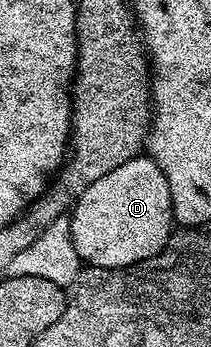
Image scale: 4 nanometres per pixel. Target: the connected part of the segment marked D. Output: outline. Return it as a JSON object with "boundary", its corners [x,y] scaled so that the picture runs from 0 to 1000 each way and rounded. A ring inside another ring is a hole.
{"boundary":[[[640,450],[602,470],[578,470],[569,481],[545,481],[545,493],[507,493],[488,516],[431,527],[431,539],[412,539],[412,550],[393,550],[393,562],[346,588],[318,643],[336,654],[346,720],[384,738],[408,767],[559,775],[716,746],[763,726],[829,660],[810,550],[791,516],[773,493],[754,493],[720,452]]]}

